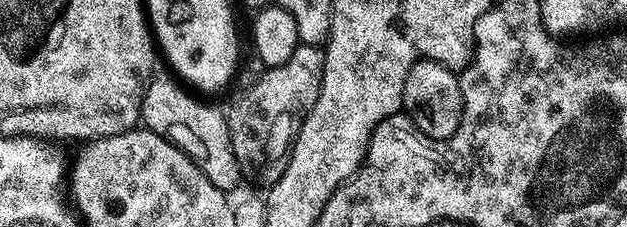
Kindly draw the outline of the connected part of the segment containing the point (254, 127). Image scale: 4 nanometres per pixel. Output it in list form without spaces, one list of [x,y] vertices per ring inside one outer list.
[[[299,45],[284,64],[263,69],[262,79],[235,104],[226,114],[228,132],[232,140],[232,148],[236,152],[236,160],[240,164],[243,175],[250,178],[258,186],[269,188],[275,186],[284,176],[284,168],[288,168],[290,149],[294,146],[296,136],[308,116],[308,112],[316,104],[320,96],[320,84],[324,76],[325,53],[316,46]]]

